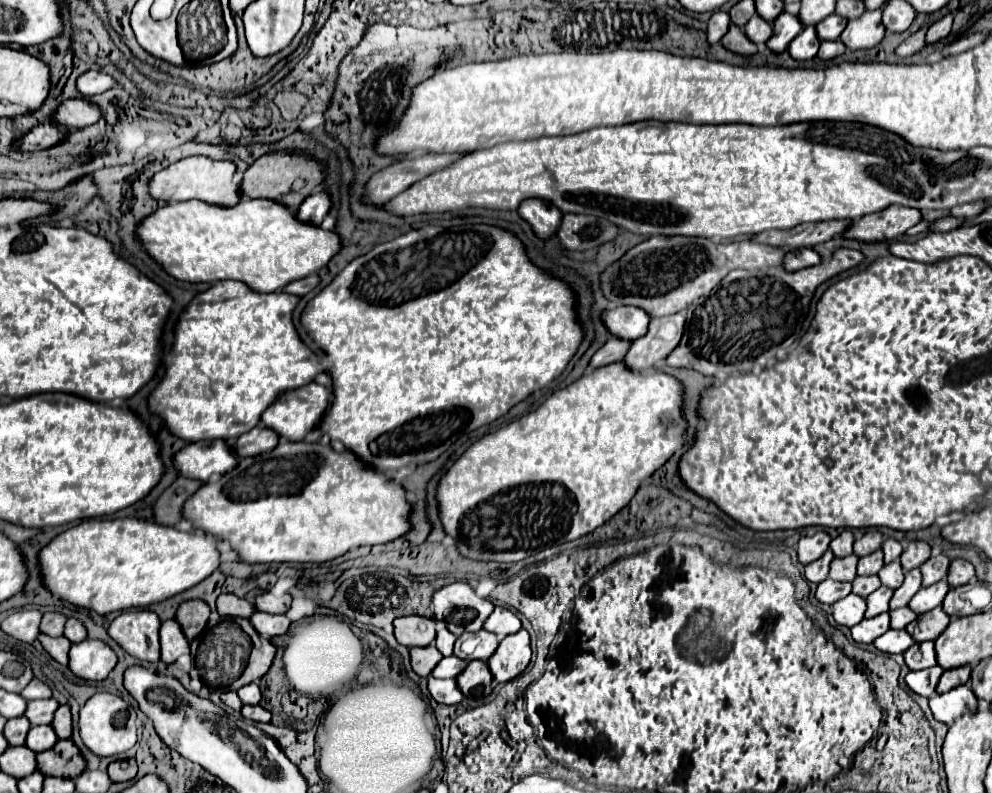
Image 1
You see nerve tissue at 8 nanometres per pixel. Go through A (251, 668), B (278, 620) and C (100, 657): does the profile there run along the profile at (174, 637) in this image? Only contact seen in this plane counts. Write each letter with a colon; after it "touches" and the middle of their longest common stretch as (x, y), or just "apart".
A: apart
B: apart
C: apart

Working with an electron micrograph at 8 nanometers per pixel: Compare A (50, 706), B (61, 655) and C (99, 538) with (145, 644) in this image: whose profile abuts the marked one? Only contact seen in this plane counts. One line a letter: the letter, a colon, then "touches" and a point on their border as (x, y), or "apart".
A: apart
B: apart
C: touches (135, 608)

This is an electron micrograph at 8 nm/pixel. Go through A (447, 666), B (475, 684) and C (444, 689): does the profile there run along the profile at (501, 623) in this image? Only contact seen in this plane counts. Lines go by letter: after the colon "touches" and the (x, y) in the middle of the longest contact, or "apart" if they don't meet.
A: apart
B: apart
C: apart

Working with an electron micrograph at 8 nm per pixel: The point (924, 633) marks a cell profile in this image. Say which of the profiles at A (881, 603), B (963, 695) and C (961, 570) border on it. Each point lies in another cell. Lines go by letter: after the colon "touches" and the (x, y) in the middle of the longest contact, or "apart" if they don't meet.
A: apart
B: apart
C: apart

